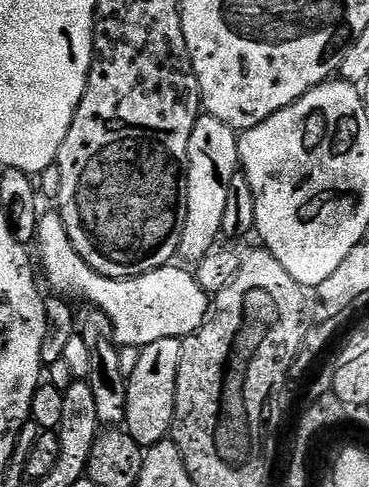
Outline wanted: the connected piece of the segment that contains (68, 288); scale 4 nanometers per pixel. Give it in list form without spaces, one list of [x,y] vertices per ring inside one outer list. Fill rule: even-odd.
[[[42,211],[35,225],[35,260],[39,265],[40,275],[41,272],[45,275],[46,282],[57,291],[54,293],[58,297],[85,299],[86,305],[103,313],[113,327],[114,341],[122,349],[140,350],[163,338],[182,341],[199,330],[199,326],[205,321],[210,297],[195,282],[190,271],[184,272],[181,268],[166,266],[126,280],[107,278],[85,264],[85,259],[75,250],[63,226],[60,211],[52,211]]]

